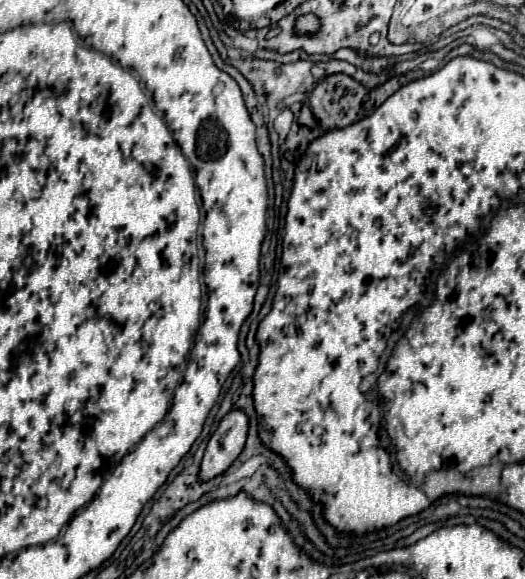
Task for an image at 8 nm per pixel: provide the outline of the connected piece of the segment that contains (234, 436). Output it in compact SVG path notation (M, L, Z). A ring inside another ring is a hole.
M232 409L218 425L214 435L208 441L202 465L200 479L210 481L216 475L224 473L234 459L242 453L248 435L248 415L242 409Z

